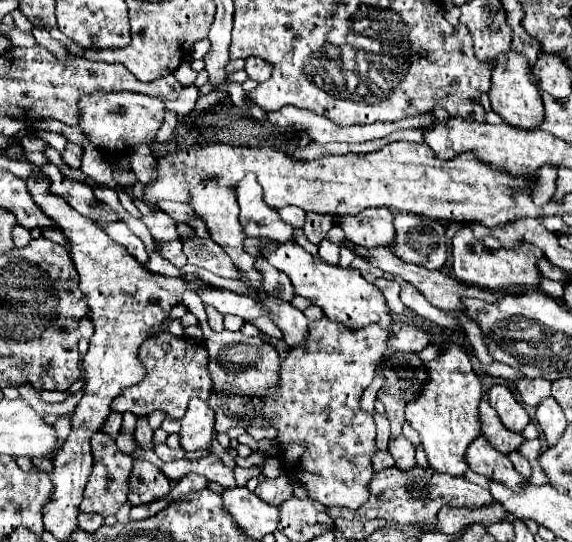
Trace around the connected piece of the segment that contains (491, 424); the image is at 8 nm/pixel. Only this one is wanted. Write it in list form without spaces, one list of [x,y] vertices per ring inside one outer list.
[[[483,399],[479,403],[479,415],[481,415],[481,421],[483,421],[483,435],[505,455],[509,455],[511,451],[515,451],[519,447],[519,443],[523,443],[523,435],[521,433],[513,433],[509,431],[497,411],[489,405],[487,399]]]

